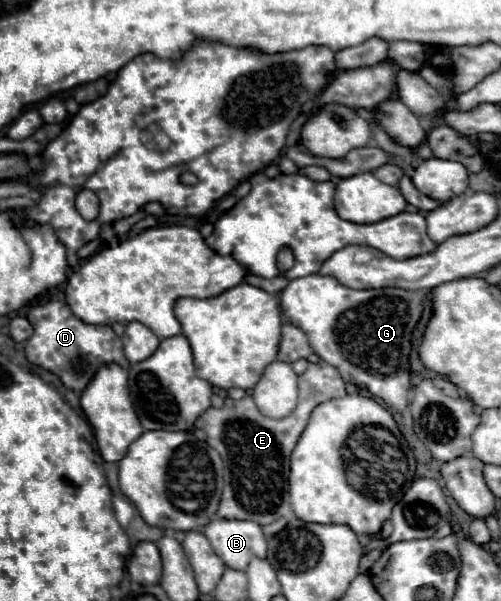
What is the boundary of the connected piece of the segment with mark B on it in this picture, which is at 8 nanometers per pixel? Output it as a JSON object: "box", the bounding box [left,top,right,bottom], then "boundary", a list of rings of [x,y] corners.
{"box":[202,519,266,571],"boundary":[[[212,519],[202,533],[210,539],[216,555],[230,569],[246,571],[254,557],[266,557],[266,537],[258,523]]]}

